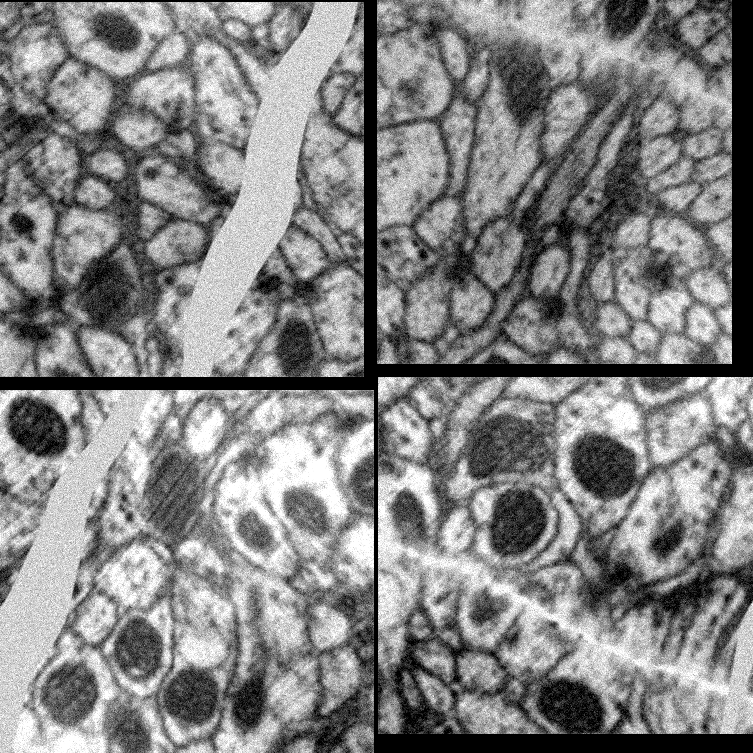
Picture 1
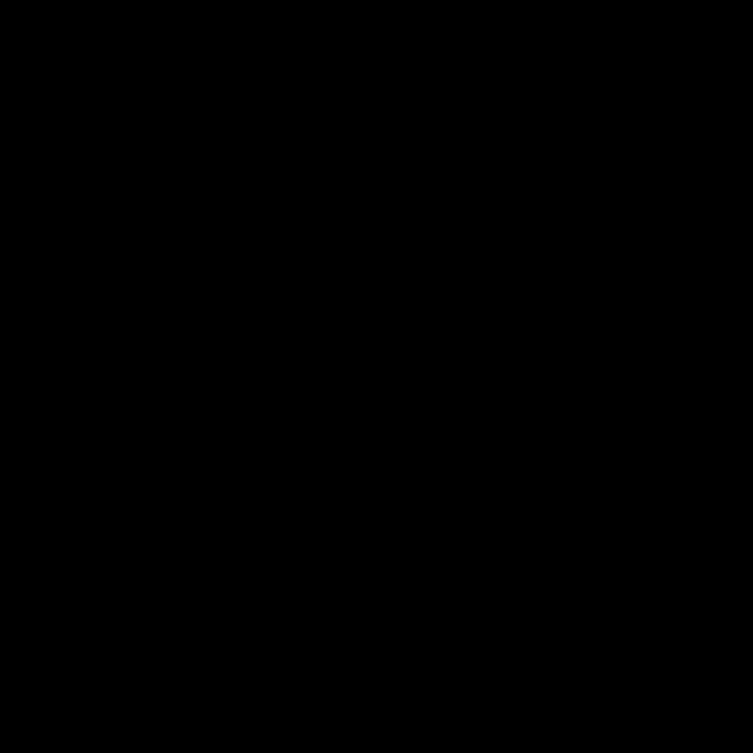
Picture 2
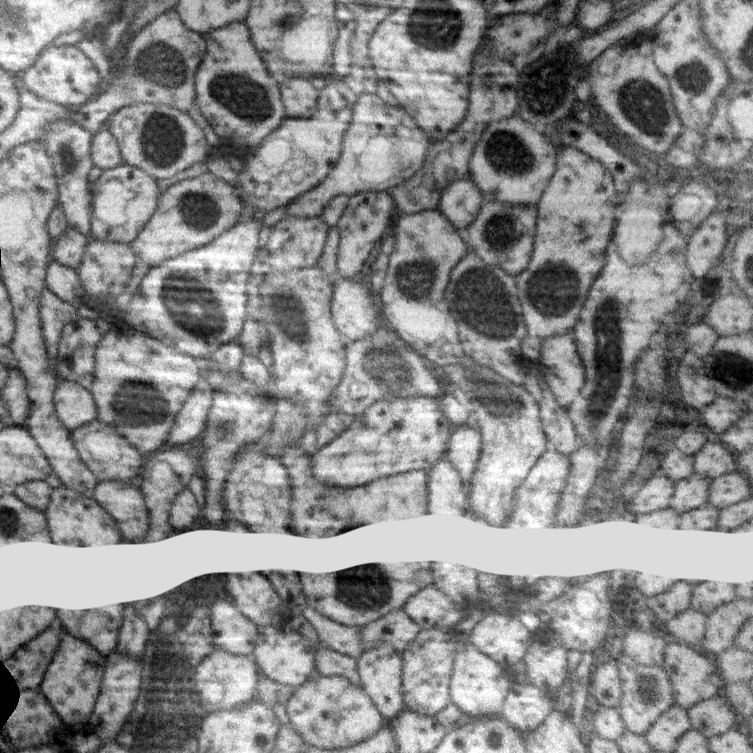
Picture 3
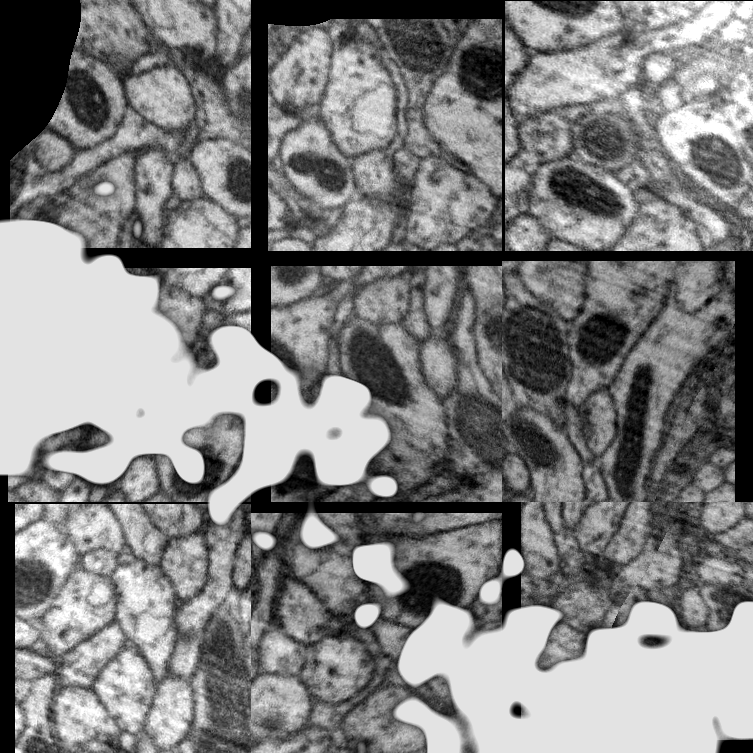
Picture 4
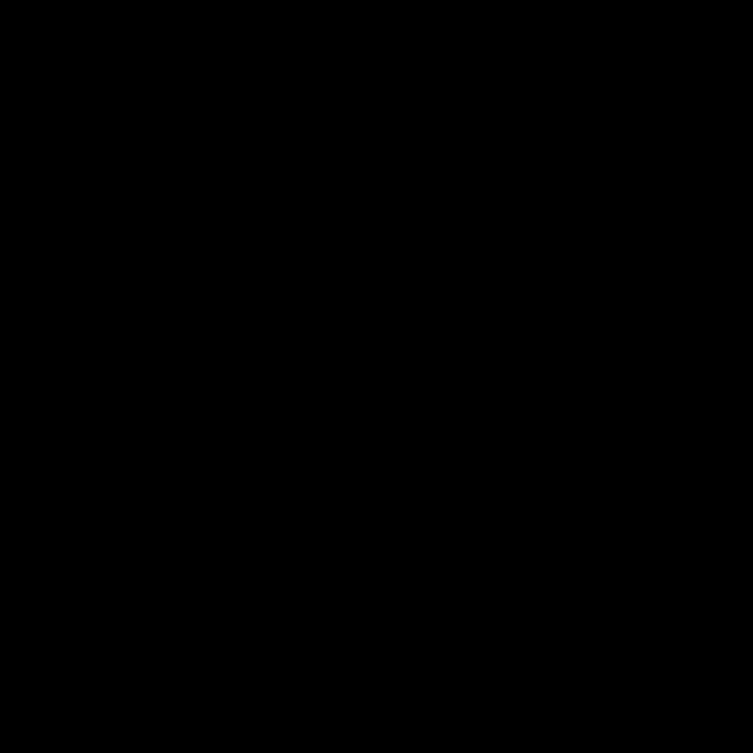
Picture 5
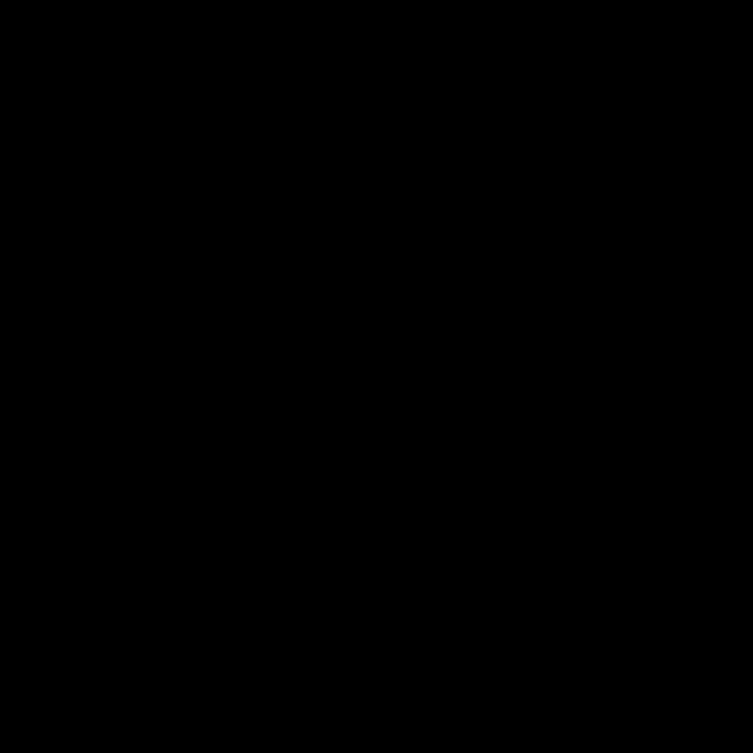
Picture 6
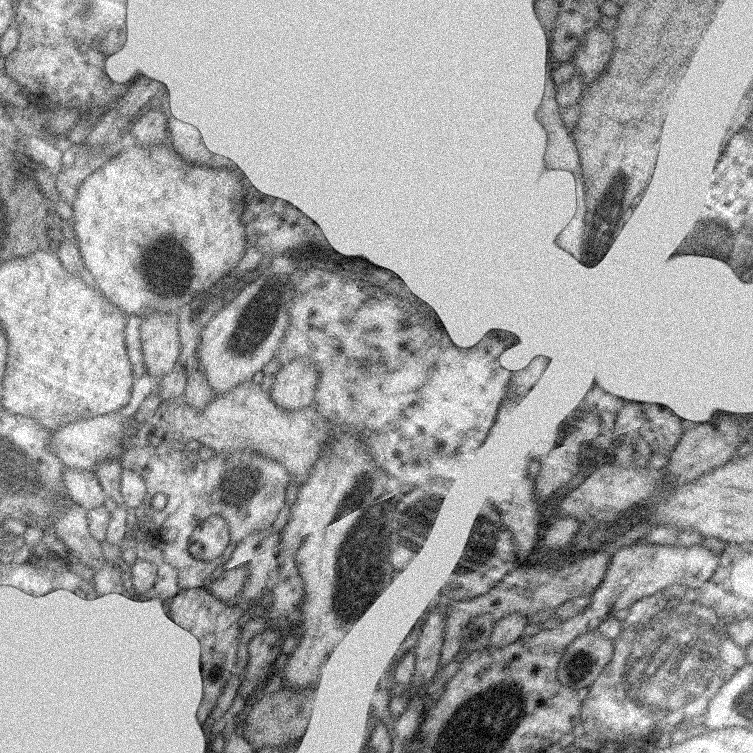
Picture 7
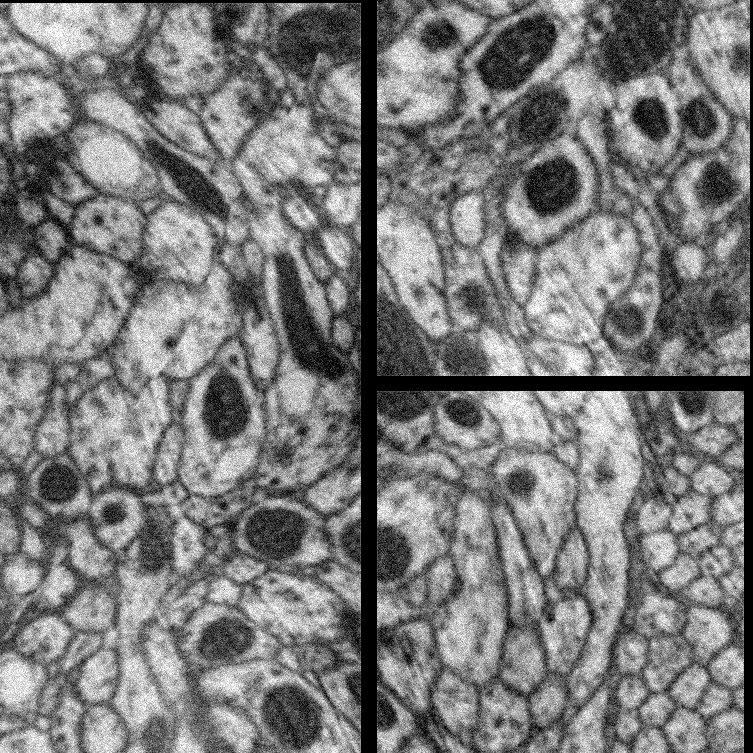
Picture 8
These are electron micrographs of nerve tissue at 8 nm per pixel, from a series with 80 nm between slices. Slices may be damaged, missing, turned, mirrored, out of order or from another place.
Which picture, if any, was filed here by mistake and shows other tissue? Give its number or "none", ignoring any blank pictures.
7

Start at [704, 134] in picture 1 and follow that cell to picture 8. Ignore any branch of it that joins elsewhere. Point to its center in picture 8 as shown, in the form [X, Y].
[708, 536]

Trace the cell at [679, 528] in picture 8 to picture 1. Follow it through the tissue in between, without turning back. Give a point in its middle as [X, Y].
[697, 115]

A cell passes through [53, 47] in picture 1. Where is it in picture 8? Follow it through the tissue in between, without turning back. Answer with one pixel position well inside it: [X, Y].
[52, 437]

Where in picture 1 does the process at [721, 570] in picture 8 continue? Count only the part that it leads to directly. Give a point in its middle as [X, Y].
[712, 169]

